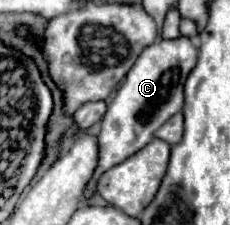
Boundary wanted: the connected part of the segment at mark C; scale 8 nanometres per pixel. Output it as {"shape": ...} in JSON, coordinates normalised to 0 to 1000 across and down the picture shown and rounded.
{"shape":[[[822,169],[770,178],[683,178],[665,204],[639,204],[596,258],[570,320],[543,338],[535,382],[517,391],[500,444],[474,462],[430,587],[430,738],[413,756],[413,791],[387,809],[387,844],[370,871],[404,862],[404,809],[439,782],[439,764],[483,738],[535,720],[596,667],[613,667],[674,596],[674,578],[717,551],[761,498],[787,498],[796,471],[796,373],[822,320],[857,276],[857,213]]]}

